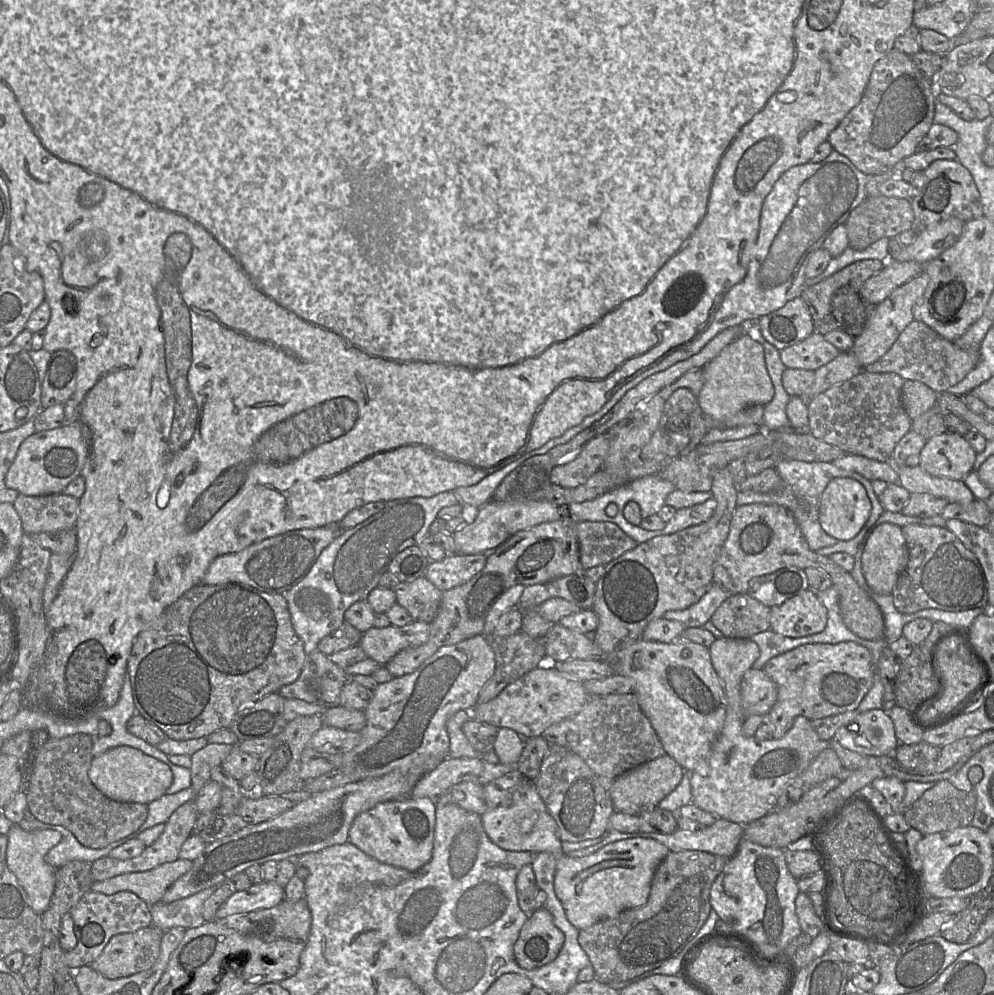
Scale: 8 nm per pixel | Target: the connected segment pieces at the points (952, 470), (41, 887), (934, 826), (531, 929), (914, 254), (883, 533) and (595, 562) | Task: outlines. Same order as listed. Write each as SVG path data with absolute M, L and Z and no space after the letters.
M944 432L926 440L919 465L933 476L963 480L974 470L976 455L964 436Z
M13 824L7 837L6 864L25 890L31 908L37 914L42 915L48 908L53 896L57 871L56 868L46 862L46 855L50 849L59 844L62 835L51 829L25 831L19 824Z
M949 780L938 781L926 790L911 806L904 809L903 815L911 828L922 835L950 831L971 824L975 812L973 795L957 789Z
M540 908L528 916L513 946L516 963L533 970L552 962L564 943L564 934L555 926L551 913Z
M956 217L932 224L917 234L912 244L889 259L916 261L925 265L958 241L965 224L966 222Z
M891 523L877 526L862 554L862 572L870 589L880 595L892 594L908 560L902 528Z
M579 521L577 538L580 562L585 570L605 566L638 545L621 528L607 521Z

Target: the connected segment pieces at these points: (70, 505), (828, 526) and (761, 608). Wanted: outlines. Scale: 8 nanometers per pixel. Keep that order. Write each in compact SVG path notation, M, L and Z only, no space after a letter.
M63 493L45 496L19 494L13 506L26 534L75 529L78 519L79 500Z
M834 478L819 503L823 530L838 541L853 539L871 513L871 501L864 486L852 478Z
M747 594L728 597L715 611L710 622L731 639L751 639L770 629L771 609Z

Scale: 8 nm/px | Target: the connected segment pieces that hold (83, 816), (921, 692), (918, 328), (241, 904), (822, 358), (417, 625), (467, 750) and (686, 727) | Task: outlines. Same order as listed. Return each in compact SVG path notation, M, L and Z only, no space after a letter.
M75 734L61 739L49 738L37 754L33 771L30 763L30 780L26 782L26 794L28 809L39 821L65 827L87 848L103 849L137 831L147 819L148 807L146 804L114 801L95 787L89 778L94 758L92 749L93 741L87 734Z
M922 644L915 645L912 653L904 659L898 659L897 674L894 682L894 693L896 705L908 711L912 710L918 703L934 695L937 681L930 665L930 648Z
M913 320L888 351L863 370L870 373L895 373L904 380L922 382L935 392L941 393L963 380L978 360L978 350L963 350L954 342L940 336L924 322Z
M263 881L260 884L253 884L247 890L234 892L218 909L214 920L272 908L283 900L283 887L275 882Z
M814 332L801 342L780 351L780 359L787 368L817 370L828 364L840 351L824 335Z
M411 621L401 627L392 625L383 628L371 627L362 634L359 645L366 657L385 666L401 650L425 643L428 635L428 623Z
M460 710L456 712L446 724L450 739L450 758L477 758L492 764L498 764L499 759L494 750L487 754L477 752L465 737L462 726L470 719L470 711Z
M640 638L619 650L614 672L634 681L633 693L637 697L639 707L660 739L665 754L672 757L685 771L707 776L708 759L722 731L727 712L724 687L712 666L709 649L684 640L661 643Z

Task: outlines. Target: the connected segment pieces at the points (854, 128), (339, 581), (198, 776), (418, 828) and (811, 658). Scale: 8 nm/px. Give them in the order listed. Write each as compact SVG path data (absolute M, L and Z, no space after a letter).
M897 49L878 60L862 99L829 134L827 141L863 173L900 172L904 158L919 150L919 143L934 124L935 82L927 78L911 57Z
M453 492L395 499L385 502L380 511L357 526L341 531L322 550L308 574L281 594L287 601L292 626L303 642L305 653L316 650L322 638L342 625L344 613L353 603L366 600L389 562L429 533L430 525L442 508L456 503L458 498Z
M207 744L191 756L191 787L195 796L211 780L211 770L221 765L229 753L238 745Z
M408 796L378 803L355 817L348 842L382 863L415 873L432 857L435 812L436 803L431 798L414 799Z
M852 641L804 644L767 661L764 673L777 687L777 700L767 714L774 739L782 738L798 716L810 721L856 710L873 685L870 651Z

